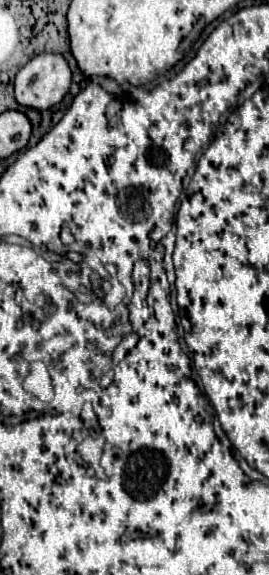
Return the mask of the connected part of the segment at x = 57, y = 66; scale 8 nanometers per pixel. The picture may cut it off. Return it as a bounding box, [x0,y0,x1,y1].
[16,52,72,110]

